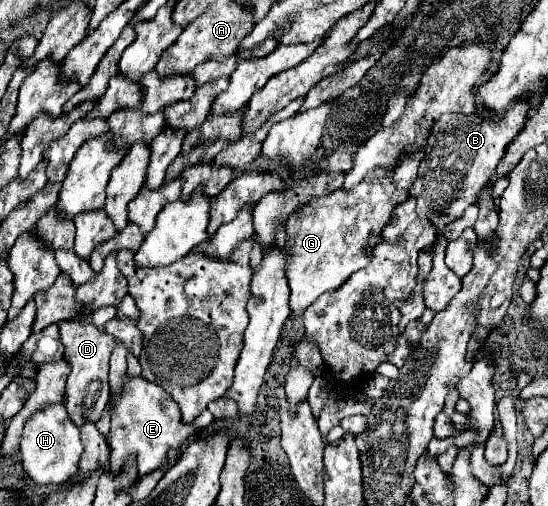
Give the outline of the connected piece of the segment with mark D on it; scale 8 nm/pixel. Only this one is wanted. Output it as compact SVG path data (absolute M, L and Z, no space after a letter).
M92 304L88 306L82 306L78 310L76 316L68 318L68 320L60 320L58 328L60 328L60 338L62 338L62 344L66 348L66 354L64 358L68 360L72 372L68 376L68 382L66 382L66 396L68 396L68 402L64 404L66 410L68 410L68 416L72 418L72 422L76 426L82 426L84 424L84 406L82 404L90 404L90 422L96 422L102 414L102 410L106 408L108 400L110 400L110 386L108 386L108 358L116 346L116 340L114 336L110 336L108 332L96 328L92 322L84 322L82 318L84 316L90 316L94 312Z

